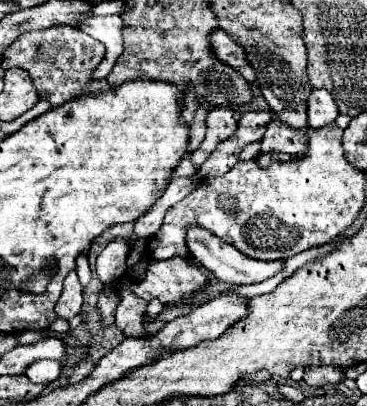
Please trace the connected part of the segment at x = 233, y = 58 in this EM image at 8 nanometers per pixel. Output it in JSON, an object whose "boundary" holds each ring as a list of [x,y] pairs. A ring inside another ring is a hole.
{"boundary":[[[215,29],[211,35],[209,35],[209,41],[211,41],[211,51],[213,55],[233,67],[233,69],[239,69],[245,65],[245,59],[243,59],[243,49],[233,41],[233,39],[227,39],[227,35],[223,35],[223,31]]]}

